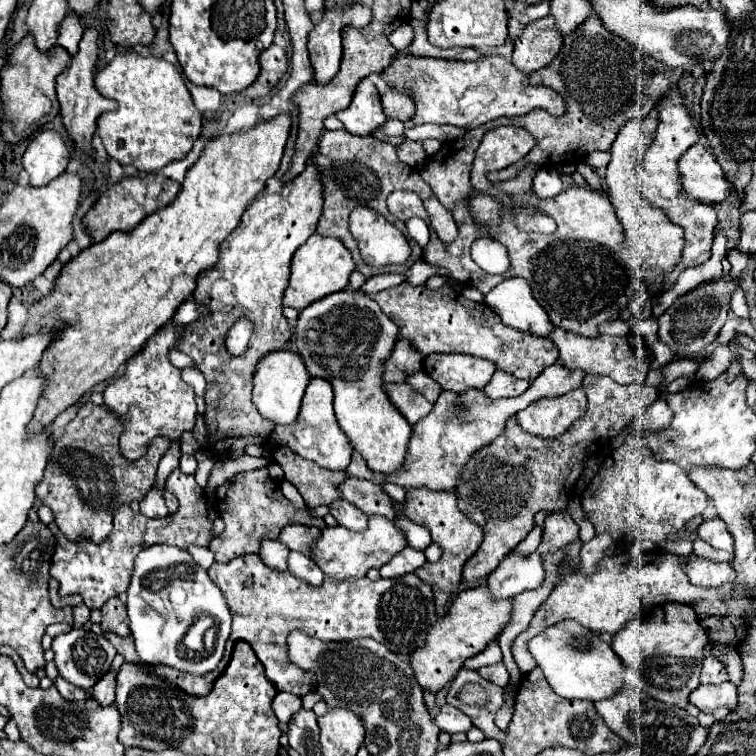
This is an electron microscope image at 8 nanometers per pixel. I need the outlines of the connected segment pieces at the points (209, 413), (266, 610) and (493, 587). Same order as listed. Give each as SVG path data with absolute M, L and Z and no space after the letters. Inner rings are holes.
M308 160L306 170L284 184L276 194L262 194L256 198L250 208L242 214L240 226L220 244L220 258L214 268L208 268L198 274L198 286L192 298L208 308L206 320L190 322L184 330L182 342L176 348L188 354L198 370L206 378L206 450L214 454L224 454L230 448L236 448L244 454L248 444L262 444L270 438L274 424L260 416L250 394L252 394L252 376L258 360L268 352L288 348L290 326L282 316L282 296L290 278L290 262L298 246L308 240L316 230L318 218L322 214L322 182L320 172L314 160ZM248 318L254 324L248 350L242 356L232 356L224 342L228 330L240 320Z
M244 554L244 556L234 558L228 564L214 562L208 568L208 576L222 590L232 612L232 634L228 638L226 654L222 662L218 664L218 668L210 672L208 676L192 676L186 672L174 672L174 668L168 668L164 664L148 666L138 658L132 636L122 638L116 634L104 634L114 644L114 648L124 658L124 662L138 664L138 666L152 670L154 676L166 680L168 684L180 688L182 692L188 692L190 696L210 694L214 680L228 666L232 644L238 640L244 640L254 648L258 660L266 668L266 676L276 684L278 690L304 696L316 688L316 678L314 674L308 674L290 662L286 638L292 630L300 630L306 636L312 636L324 642L350 642L358 638L372 638L384 644L386 648L390 648L392 652L410 654L412 650L424 646L424 636L430 624L436 620L432 588L420 582L420 578L416 578L414 574L404 574L400 578L390 578L390 580L380 578L376 582L368 578L344 580L344 582L334 582L326 578L326 582L320 588L312 588L308 584L300 584L300 580L296 580L290 572L278 572L278 570L268 568L258 558L258 554ZM246 580L252 580L250 588L244 586ZM388 590L392 592L390 602L384 600L384 592Z
M518 552L508 554L500 566L488 576L486 586L496 600L516 596L524 590L538 588L544 580L544 566L538 552L522 556Z

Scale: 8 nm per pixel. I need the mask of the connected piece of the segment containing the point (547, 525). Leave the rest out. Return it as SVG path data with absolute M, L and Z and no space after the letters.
M552 512L546 516L544 520L544 536L542 536L542 544L536 548L540 554L546 552L556 552L564 546L568 546L570 542L574 542L578 538L578 526L576 522L570 518L570 514L564 512Z

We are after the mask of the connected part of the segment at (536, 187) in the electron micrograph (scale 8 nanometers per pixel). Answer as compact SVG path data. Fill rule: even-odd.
M540 168L534 176L534 184L532 184L532 194L538 200L546 200L546 198L554 198L556 194L562 192L562 180L560 174L554 168Z

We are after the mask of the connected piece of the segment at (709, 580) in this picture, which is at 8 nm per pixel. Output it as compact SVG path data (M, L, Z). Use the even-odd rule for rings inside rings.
M694 558L684 566L690 582L700 588L720 588L734 582L734 570L730 562L712 562L704 558Z

